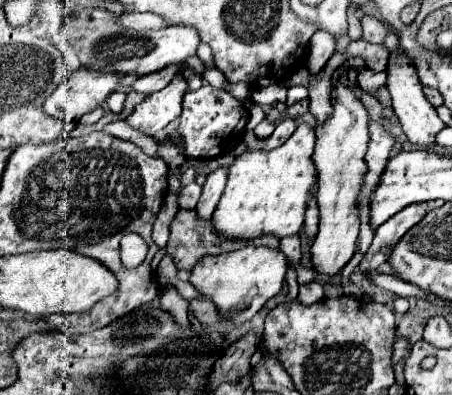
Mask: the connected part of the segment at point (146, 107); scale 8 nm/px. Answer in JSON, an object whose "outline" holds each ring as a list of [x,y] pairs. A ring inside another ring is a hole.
{"outline":[[[176,75],[162,91],[152,93],[140,105],[136,105],[134,113],[128,115],[126,121],[138,131],[154,137],[154,133],[162,131],[170,121],[180,117],[186,91],[186,79],[182,75]]]}

